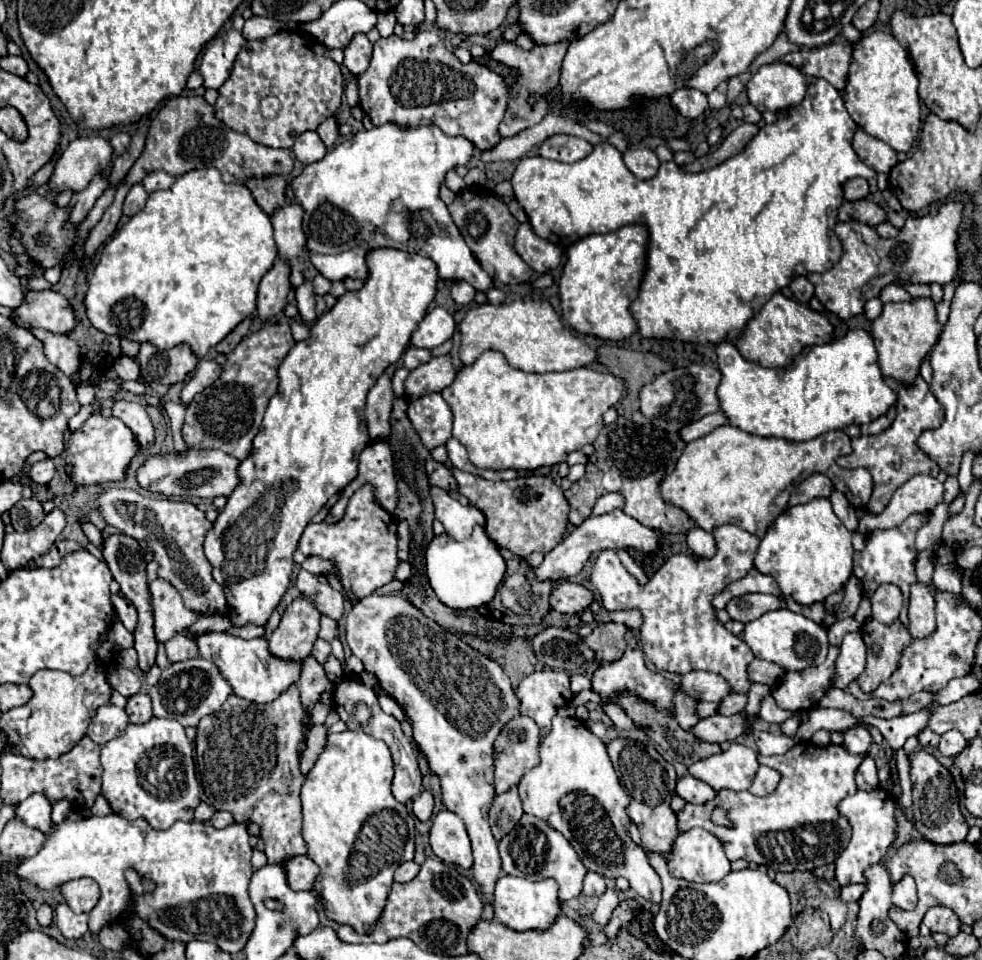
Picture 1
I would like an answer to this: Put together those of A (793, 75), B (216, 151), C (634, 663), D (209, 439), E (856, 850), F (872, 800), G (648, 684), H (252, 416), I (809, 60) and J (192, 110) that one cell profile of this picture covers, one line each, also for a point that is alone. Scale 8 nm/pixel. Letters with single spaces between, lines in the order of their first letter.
A
B J
C G
D H
E F
I

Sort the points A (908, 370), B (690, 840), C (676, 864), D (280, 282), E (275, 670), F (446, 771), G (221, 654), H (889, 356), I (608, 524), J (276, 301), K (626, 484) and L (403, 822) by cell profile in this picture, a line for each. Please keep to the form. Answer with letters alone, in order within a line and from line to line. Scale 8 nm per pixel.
A H
B C
D J
E G
F
I
K
L

